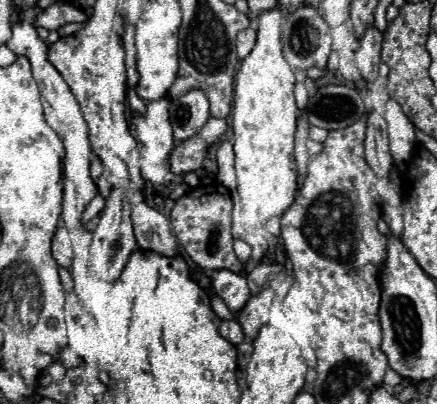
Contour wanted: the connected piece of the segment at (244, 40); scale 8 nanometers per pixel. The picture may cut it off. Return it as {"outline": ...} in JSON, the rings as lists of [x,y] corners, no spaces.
{"outline":[[[246,28],[246,30],[238,32],[238,38],[236,38],[238,60],[244,60],[250,54],[250,50],[254,48],[254,42],[256,42],[256,32],[252,28]]]}

